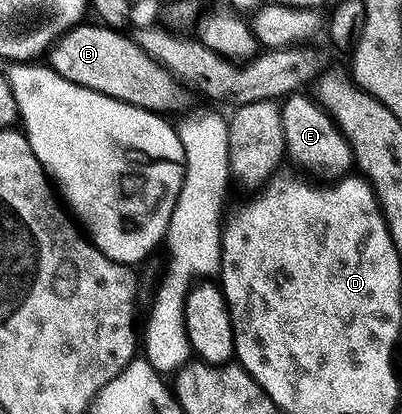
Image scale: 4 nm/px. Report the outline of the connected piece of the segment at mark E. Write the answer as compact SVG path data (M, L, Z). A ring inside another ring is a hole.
M304 94L288 95L280 104L286 156L294 159L303 168L301 169L303 173L311 172L311 174L306 173L311 177L321 178L326 182L340 180L355 167L350 143L338 129L338 123L319 106L313 95L302 95Z

